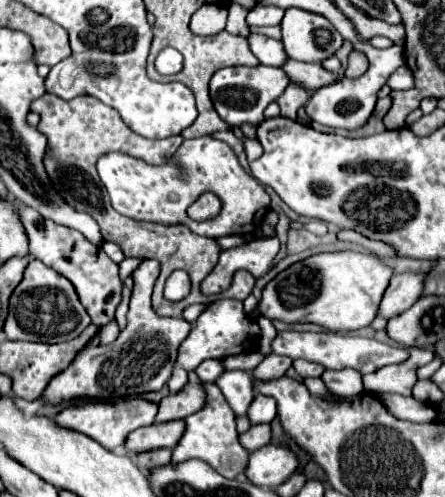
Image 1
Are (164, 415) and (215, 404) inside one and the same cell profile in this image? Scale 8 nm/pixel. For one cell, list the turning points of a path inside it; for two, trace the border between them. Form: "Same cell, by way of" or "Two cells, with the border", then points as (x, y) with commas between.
Two cells, with the border (184, 420), (185, 418), (188, 418), (190, 415), (196, 413), (196, 411), (200, 411), (202, 407), (205, 407), (206, 392), (204, 391), (202, 385)

